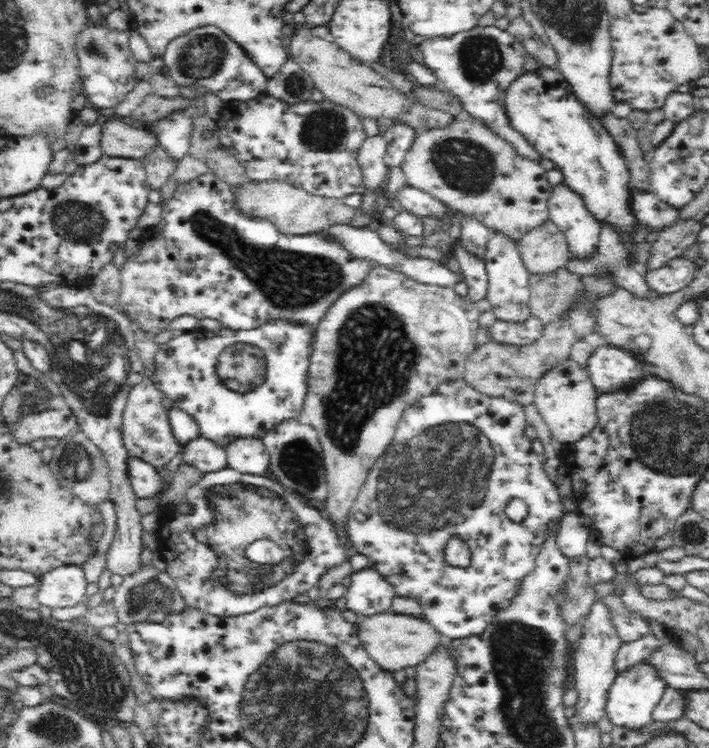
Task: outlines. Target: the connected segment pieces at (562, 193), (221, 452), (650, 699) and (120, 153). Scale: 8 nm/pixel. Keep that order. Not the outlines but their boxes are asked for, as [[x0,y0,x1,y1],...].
[[548,181,601,256],[179,436,227,473],[605,663,665,729],[101,119,158,159]]

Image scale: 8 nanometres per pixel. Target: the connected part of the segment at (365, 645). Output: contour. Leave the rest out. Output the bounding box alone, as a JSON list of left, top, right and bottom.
[354,610,443,673]

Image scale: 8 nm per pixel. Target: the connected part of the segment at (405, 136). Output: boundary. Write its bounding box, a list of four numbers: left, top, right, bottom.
[383,121,418,167]

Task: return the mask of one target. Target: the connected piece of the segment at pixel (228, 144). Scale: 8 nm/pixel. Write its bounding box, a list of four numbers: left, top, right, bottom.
[216,93,367,199]

